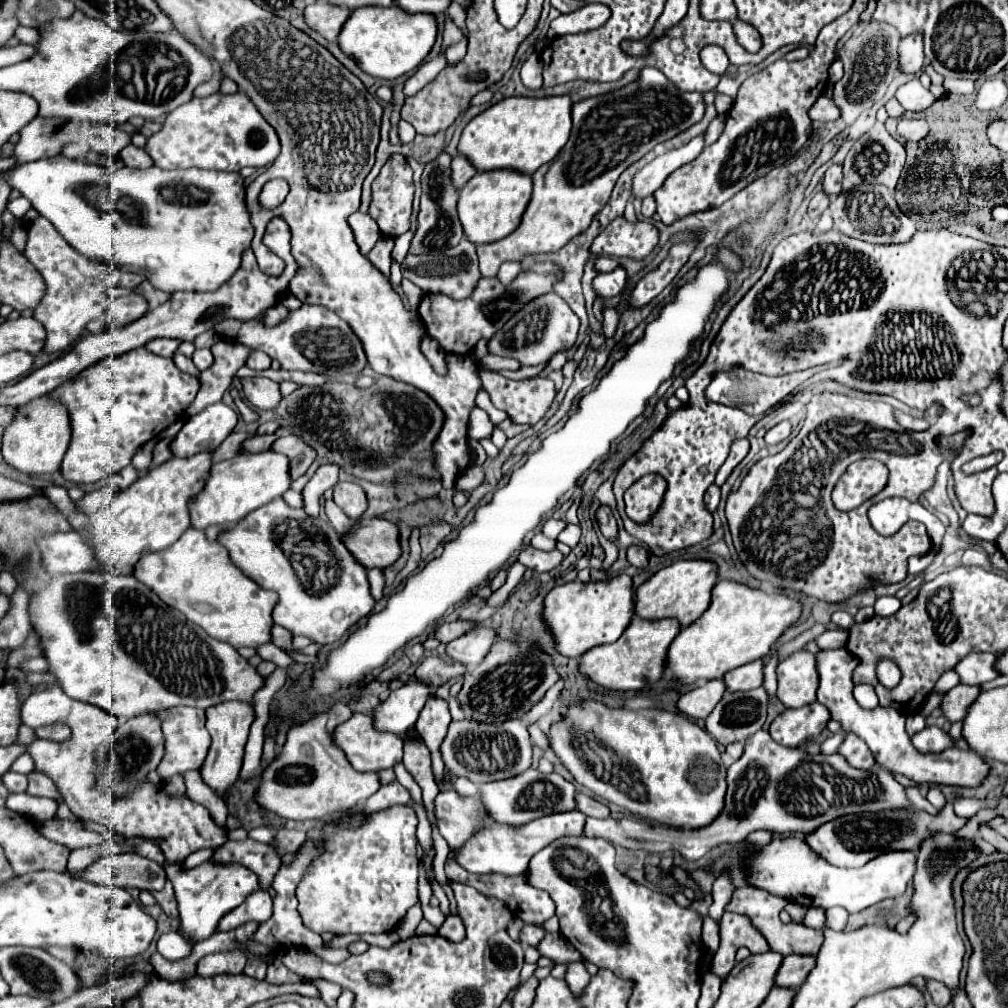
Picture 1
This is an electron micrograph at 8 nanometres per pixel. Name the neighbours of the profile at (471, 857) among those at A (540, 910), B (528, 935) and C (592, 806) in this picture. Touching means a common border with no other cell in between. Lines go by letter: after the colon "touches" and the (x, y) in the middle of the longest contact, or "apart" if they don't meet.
A: touches (488, 872)
B: apart
C: touches (582, 812)

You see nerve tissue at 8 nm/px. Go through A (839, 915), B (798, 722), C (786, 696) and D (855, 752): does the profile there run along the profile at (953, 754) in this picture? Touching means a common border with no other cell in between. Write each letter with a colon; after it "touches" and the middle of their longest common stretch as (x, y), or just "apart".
A: apart
B: touches (824, 707)
C: touches (817, 676)
D: touches (864, 743)

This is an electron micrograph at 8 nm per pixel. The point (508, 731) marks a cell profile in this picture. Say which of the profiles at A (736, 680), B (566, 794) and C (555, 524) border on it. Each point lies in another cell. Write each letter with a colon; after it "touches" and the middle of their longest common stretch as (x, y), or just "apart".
A: apart
B: touches (507, 778)
C: apart

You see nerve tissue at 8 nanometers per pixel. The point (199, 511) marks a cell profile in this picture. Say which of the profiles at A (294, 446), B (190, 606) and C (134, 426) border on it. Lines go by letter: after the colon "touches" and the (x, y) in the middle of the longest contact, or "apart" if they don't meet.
A: touches (286, 457)
B: touches (197, 527)
C: apart

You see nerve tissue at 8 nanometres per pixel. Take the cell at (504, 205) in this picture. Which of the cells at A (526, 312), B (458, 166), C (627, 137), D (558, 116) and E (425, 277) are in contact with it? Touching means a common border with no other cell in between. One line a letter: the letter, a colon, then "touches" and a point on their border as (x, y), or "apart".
A: apart
B: touches (468, 180)
C: touches (507, 235)
D: touches (505, 169)
E: touches (469, 241)

